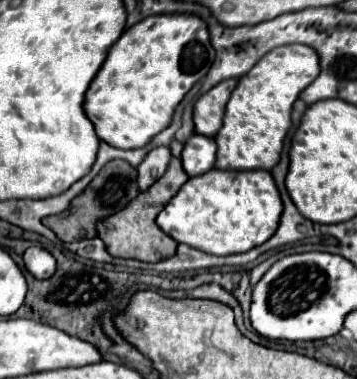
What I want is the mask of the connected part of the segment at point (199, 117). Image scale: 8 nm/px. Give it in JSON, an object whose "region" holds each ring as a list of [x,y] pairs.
{"region":[[[227,79],[217,83],[213,89],[209,89],[203,97],[197,99],[193,107],[193,123],[195,123],[195,133],[213,137],[221,129],[225,105],[229,101],[231,91],[235,89],[237,79]]]}

